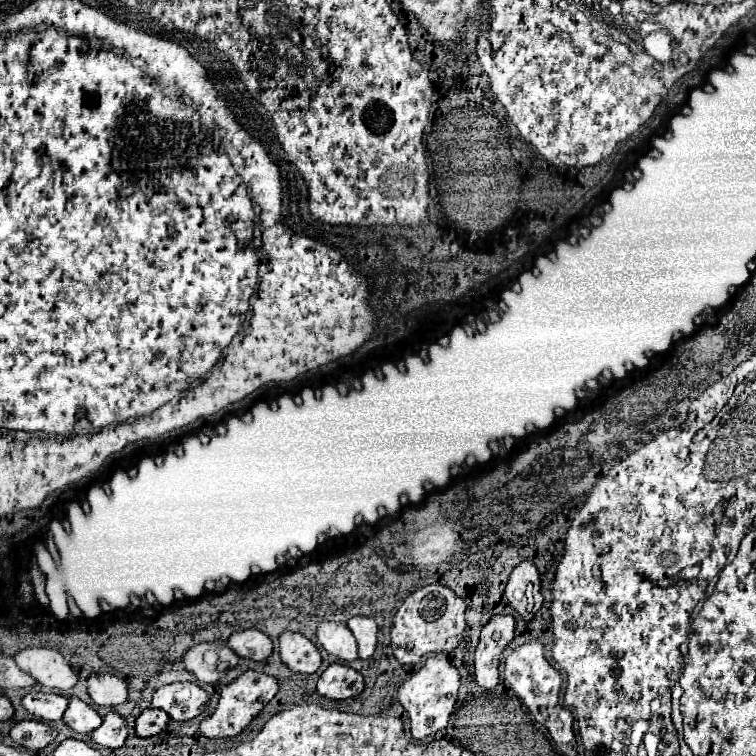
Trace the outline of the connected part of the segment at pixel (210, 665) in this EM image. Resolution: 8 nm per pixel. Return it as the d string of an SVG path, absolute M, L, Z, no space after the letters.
M204 642L190 648L184 654L182 662L200 682L218 684L224 678L226 670L238 666L240 656L228 646Z

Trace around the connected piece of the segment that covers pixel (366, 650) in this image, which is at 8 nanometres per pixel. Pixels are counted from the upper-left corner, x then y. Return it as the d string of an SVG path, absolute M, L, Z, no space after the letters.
M356 616L356 618L350 618L348 620L348 628L350 632L354 634L354 638L358 640L358 648L360 648L360 658L366 660L374 654L376 650L376 644L378 644L378 626L372 618L366 618L366 616Z

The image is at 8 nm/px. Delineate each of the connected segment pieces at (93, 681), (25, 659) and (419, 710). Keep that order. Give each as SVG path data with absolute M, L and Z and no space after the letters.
M96 674L88 678L88 692L98 706L118 706L128 700L128 686L112 674Z
M28 648L18 652L14 660L46 688L70 690L78 682L78 674L70 668L58 650Z
M430 656L426 664L400 686L398 698L406 708L406 712L410 714L410 732L414 740L424 740L448 726L450 714L454 712L454 704L458 698L458 688L460 688L458 670L448 658L438 656Z

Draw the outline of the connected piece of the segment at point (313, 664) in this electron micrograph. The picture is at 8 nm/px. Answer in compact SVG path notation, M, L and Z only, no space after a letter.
M284 632L280 636L280 658L290 670L300 674L314 674L322 664L318 648L296 632Z

